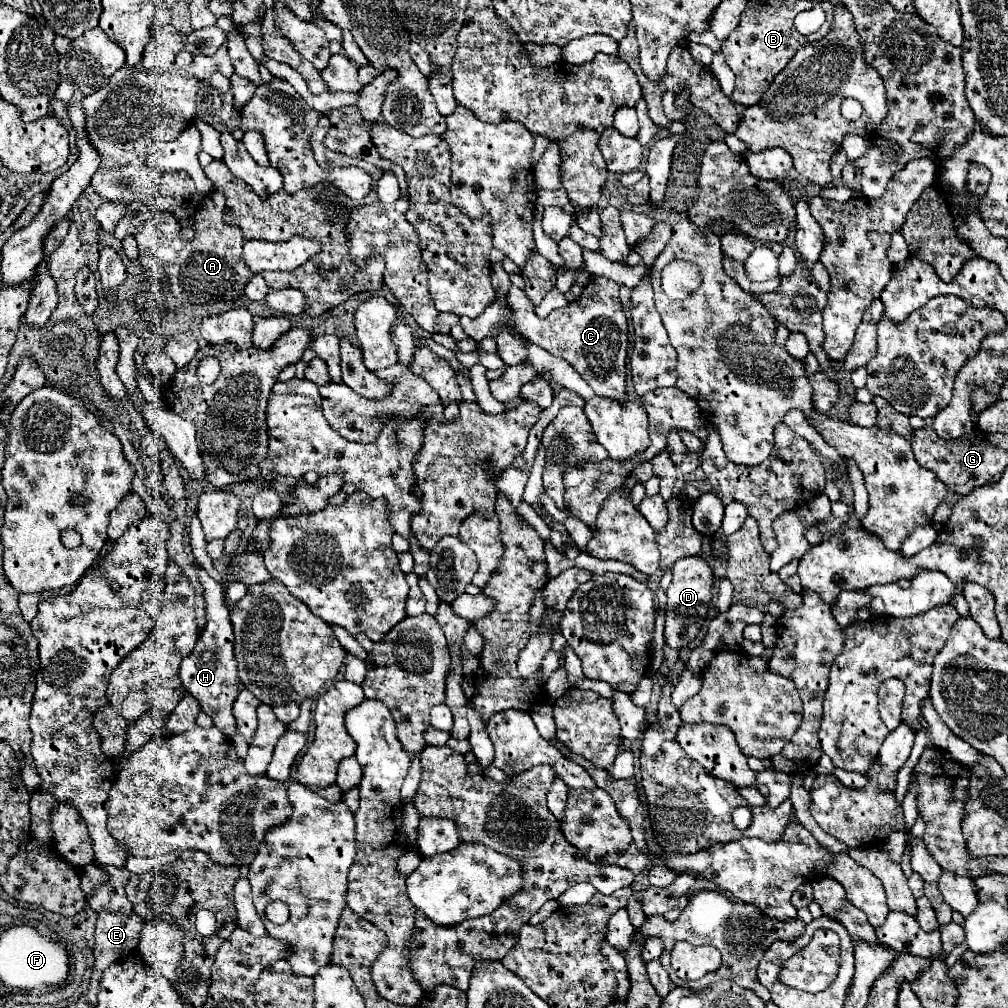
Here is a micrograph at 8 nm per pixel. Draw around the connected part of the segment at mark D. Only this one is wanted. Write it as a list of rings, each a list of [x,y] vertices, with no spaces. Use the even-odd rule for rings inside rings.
[[[700,556],[680,558],[672,566],[672,582],[666,590],[668,602],[666,602],[666,626],[664,626],[664,634],[670,636],[670,638],[664,638],[664,640],[670,648],[680,650],[698,636],[698,632],[702,628],[702,622],[706,620],[708,608],[710,608],[712,580],[714,580],[712,570],[708,568],[708,562]]]

